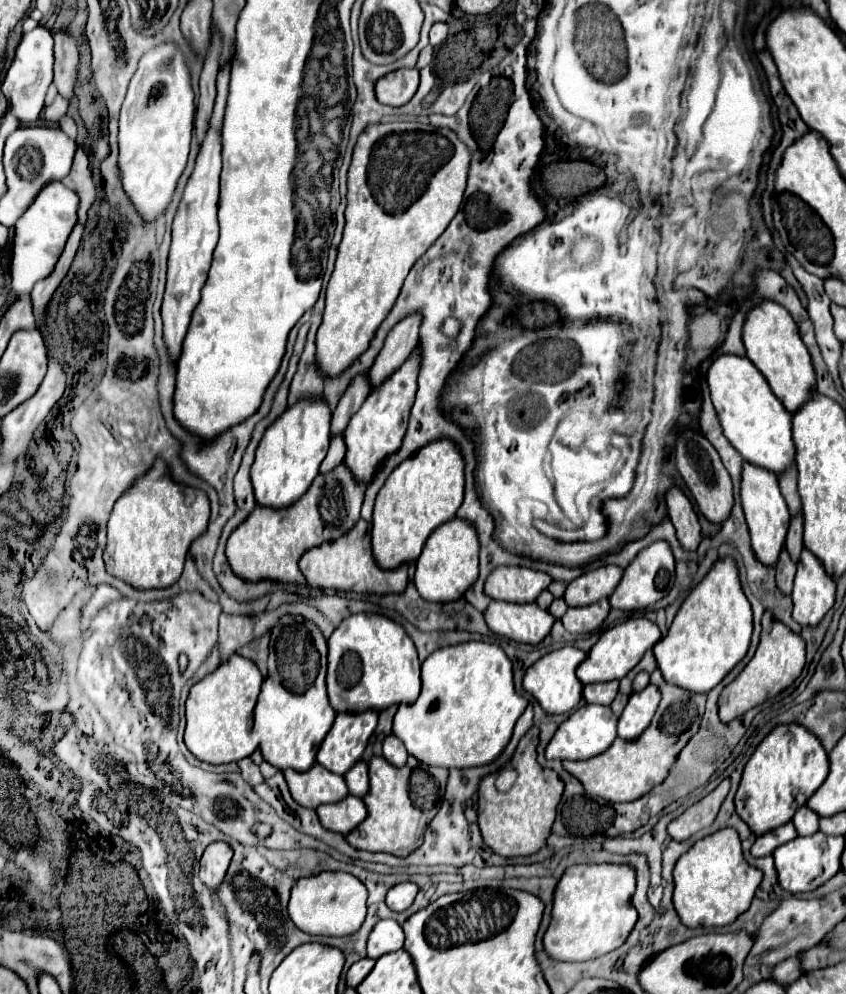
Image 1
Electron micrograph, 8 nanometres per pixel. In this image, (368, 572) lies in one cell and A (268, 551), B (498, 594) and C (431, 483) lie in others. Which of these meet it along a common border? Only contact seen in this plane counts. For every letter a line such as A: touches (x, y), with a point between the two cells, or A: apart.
A: touches (317, 546)
B: apart
C: touches (375, 559)

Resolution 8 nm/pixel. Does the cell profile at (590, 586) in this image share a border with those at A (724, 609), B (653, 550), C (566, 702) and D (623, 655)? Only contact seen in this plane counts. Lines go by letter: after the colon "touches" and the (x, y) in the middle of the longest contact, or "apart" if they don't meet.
A: apart
B: touches (617, 584)
C: apart
D: apart

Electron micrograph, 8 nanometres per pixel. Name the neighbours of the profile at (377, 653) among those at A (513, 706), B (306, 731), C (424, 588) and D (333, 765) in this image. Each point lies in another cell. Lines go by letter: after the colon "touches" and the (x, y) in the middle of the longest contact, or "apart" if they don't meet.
A: touches (419, 690)
B: touches (325, 679)
C: apart
D: touches (358, 712)

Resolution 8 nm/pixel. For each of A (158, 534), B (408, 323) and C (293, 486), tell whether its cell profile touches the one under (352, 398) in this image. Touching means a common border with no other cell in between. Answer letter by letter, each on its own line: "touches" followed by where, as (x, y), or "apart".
A: apart
B: touches (368, 382)
C: touches (330, 425)

